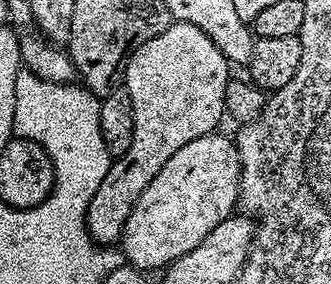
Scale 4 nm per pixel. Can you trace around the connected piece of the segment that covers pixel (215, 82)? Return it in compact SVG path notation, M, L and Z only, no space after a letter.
M171 22L156 38L144 42L124 65L124 87L132 98L132 146L111 163L104 182L92 194L86 228L90 237L103 246L114 246L122 239L124 222L136 206L136 198L160 174L160 166L188 142L209 136L226 110L226 86L232 79L232 65L220 54L216 42L198 26Z

